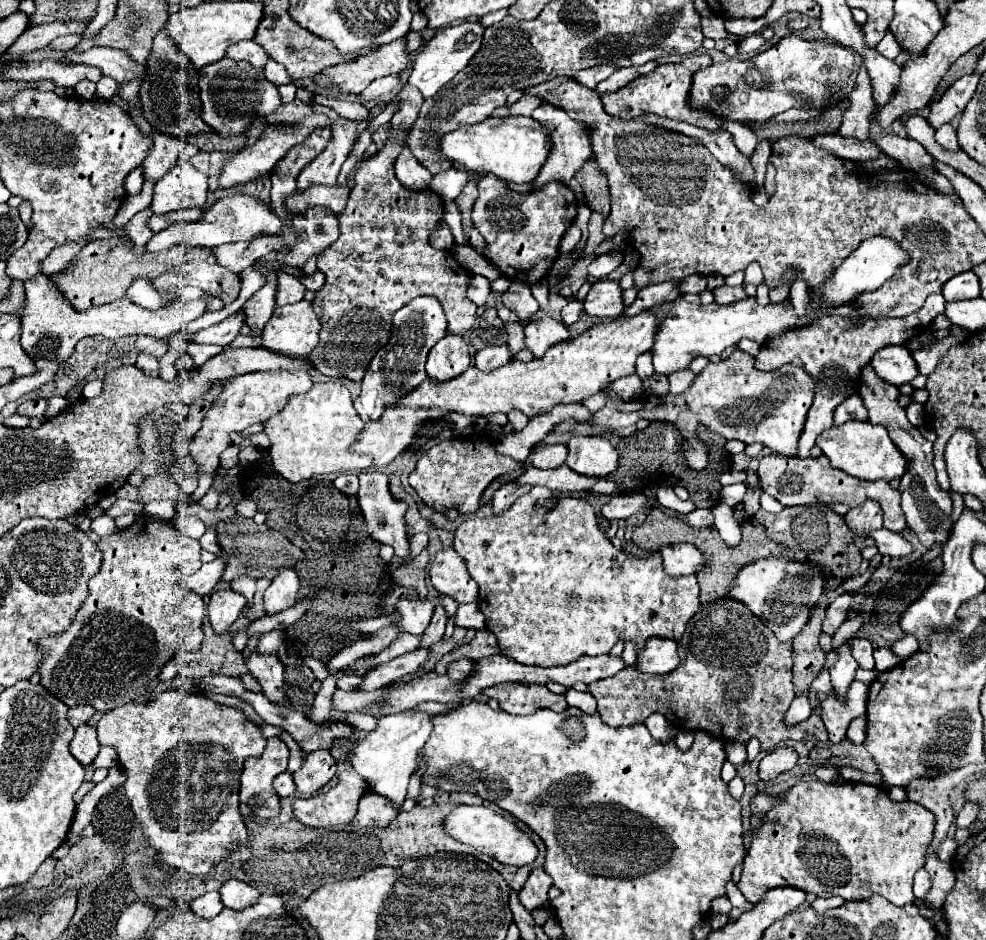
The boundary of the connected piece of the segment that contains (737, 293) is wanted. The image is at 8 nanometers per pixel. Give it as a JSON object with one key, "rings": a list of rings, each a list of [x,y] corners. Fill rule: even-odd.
{"rings":[[[721,285],[721,287],[713,289],[713,295],[715,295],[715,303],[719,303],[719,305],[737,303],[737,301],[743,301],[743,299],[747,297],[747,293],[745,293],[745,287],[743,287],[743,285],[737,285],[737,287]]]}

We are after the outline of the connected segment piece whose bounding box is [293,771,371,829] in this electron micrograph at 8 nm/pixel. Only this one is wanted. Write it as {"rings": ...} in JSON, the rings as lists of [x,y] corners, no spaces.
{"rings":[[[341,771],[339,781],[327,793],[293,801],[293,817],[313,829],[349,823],[357,813],[359,799],[369,791],[369,783],[355,771]]]}

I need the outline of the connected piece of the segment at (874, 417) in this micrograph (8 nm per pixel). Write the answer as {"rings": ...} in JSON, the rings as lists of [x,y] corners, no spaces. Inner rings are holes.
{"rings":[[[871,365],[863,367],[863,377],[861,377],[861,385],[857,395],[861,395],[863,403],[869,409],[869,423],[877,423],[887,427],[889,435],[893,437],[895,445],[901,449],[901,453],[907,457],[907,461],[911,461],[911,473],[905,473],[901,477],[901,507],[903,513],[907,517],[907,525],[917,533],[919,541],[931,549],[935,543],[945,543],[949,533],[951,533],[951,497],[949,493],[941,491],[937,479],[935,479],[935,469],[933,469],[933,445],[921,437],[919,429],[915,429],[905,415],[905,409],[897,403],[897,397],[901,395],[899,389],[895,385],[887,385],[883,381],[879,381],[879,377],[875,377],[875,371],[871,369]]]}

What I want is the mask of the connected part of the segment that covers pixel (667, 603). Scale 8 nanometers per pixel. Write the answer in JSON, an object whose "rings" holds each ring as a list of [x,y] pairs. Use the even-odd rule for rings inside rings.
{"rings":[[[533,487],[527,495],[519,497],[513,507],[509,509],[509,513],[503,513],[503,517],[469,517],[465,519],[457,531],[455,531],[455,541],[453,541],[453,549],[463,557],[467,573],[477,581],[479,585],[479,599],[477,599],[477,607],[479,611],[485,615],[485,627],[489,631],[495,633],[497,637],[497,645],[501,655],[511,657],[523,665],[541,665],[541,667],[551,667],[551,665],[567,665],[571,661],[577,661],[583,655],[603,655],[609,653],[611,647],[621,639],[621,641],[635,641],[637,649],[641,649],[645,645],[645,641],[649,637],[665,637],[665,639],[673,639],[679,641],[679,637],[683,635],[683,629],[687,625],[687,621],[695,615],[695,611],[699,609],[699,585],[697,585],[697,577],[695,575],[683,575],[683,577],[669,577],[663,571],[663,563],[659,553],[653,553],[647,559],[637,559],[627,555],[625,551],[617,549],[607,537],[605,533],[599,529],[597,525],[597,517],[595,511],[591,509],[591,505],[583,499],[575,499],[575,497],[567,497],[561,495],[557,497],[551,489],[547,487]],[[547,501],[553,501],[553,507],[545,507]]]}

